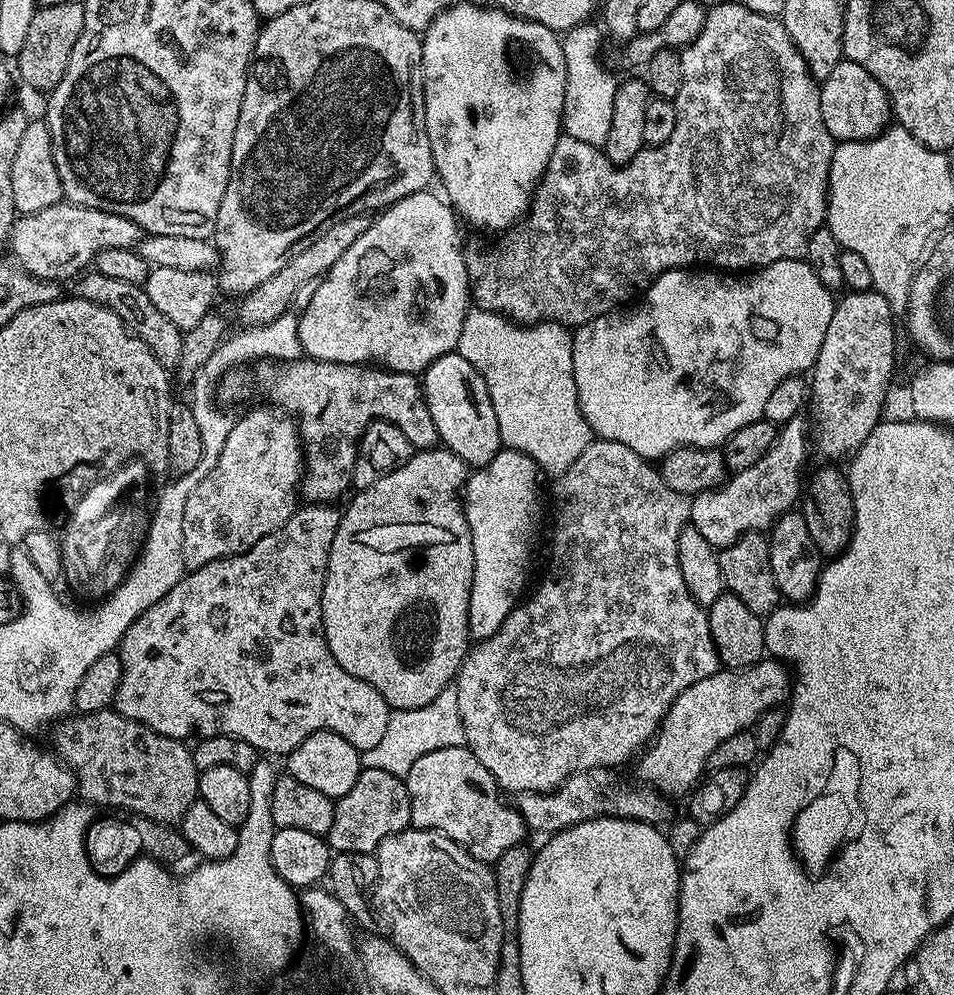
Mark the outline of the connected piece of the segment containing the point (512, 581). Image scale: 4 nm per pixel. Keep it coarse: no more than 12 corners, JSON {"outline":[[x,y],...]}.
{"outline":[[504,448],[462,493],[474,546],[468,635],[525,595],[539,478]]}

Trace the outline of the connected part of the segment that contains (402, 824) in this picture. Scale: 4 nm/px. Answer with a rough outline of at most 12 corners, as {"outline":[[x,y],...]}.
{"outline":[[361,767],[335,801],[333,853],[375,853],[412,823],[408,785]]}

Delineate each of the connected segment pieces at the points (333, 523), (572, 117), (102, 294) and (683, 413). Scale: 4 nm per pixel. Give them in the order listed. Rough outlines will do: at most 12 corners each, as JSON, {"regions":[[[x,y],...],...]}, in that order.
{"regions":[[[341,509],[191,569],[121,638],[115,711],[175,740],[374,750],[328,649]],[[603,31],[563,33],[563,131],[601,147],[617,78],[599,61]],[[95,270],[79,277],[79,299],[118,314],[169,370],[185,333],[141,285]],[[807,259],[675,268],[572,332],[601,440],[723,445],[818,358]]]}

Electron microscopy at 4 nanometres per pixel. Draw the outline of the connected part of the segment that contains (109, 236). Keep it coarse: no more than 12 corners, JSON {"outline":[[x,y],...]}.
{"outline":[[61,202],[6,241],[32,276],[79,277],[102,250],[135,249],[128,218]]}

